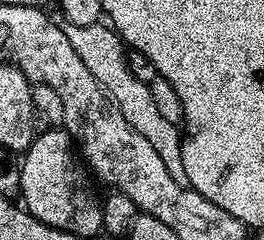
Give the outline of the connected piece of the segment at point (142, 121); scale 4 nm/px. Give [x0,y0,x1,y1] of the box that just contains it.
[64,23,187,186]

